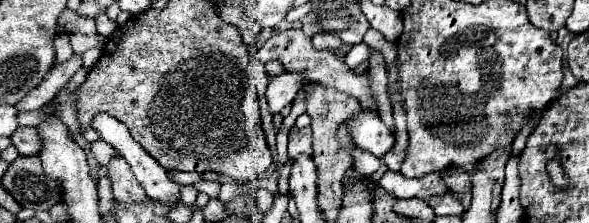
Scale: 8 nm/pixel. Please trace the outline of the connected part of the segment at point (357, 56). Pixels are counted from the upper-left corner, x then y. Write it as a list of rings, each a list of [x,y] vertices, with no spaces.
[[[364,42],[355,45],[345,56],[344,63],[354,69],[370,57],[370,47]]]

